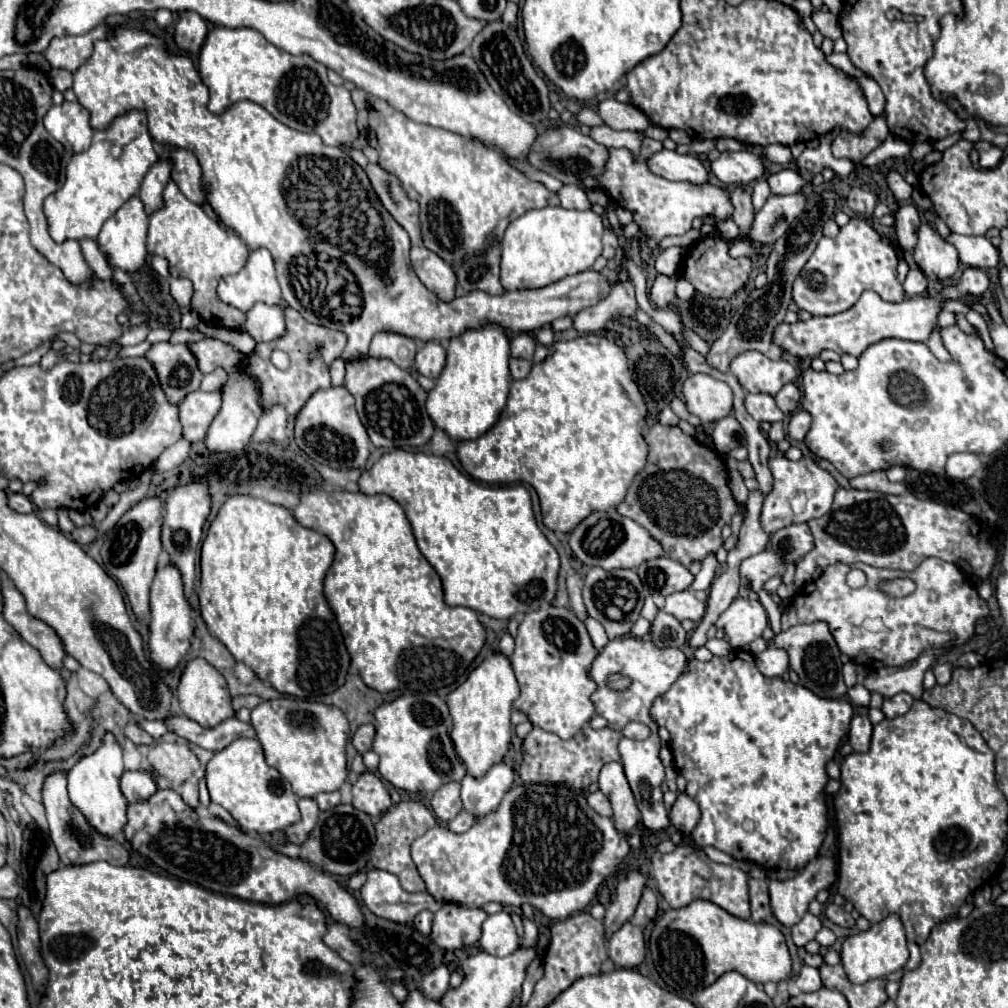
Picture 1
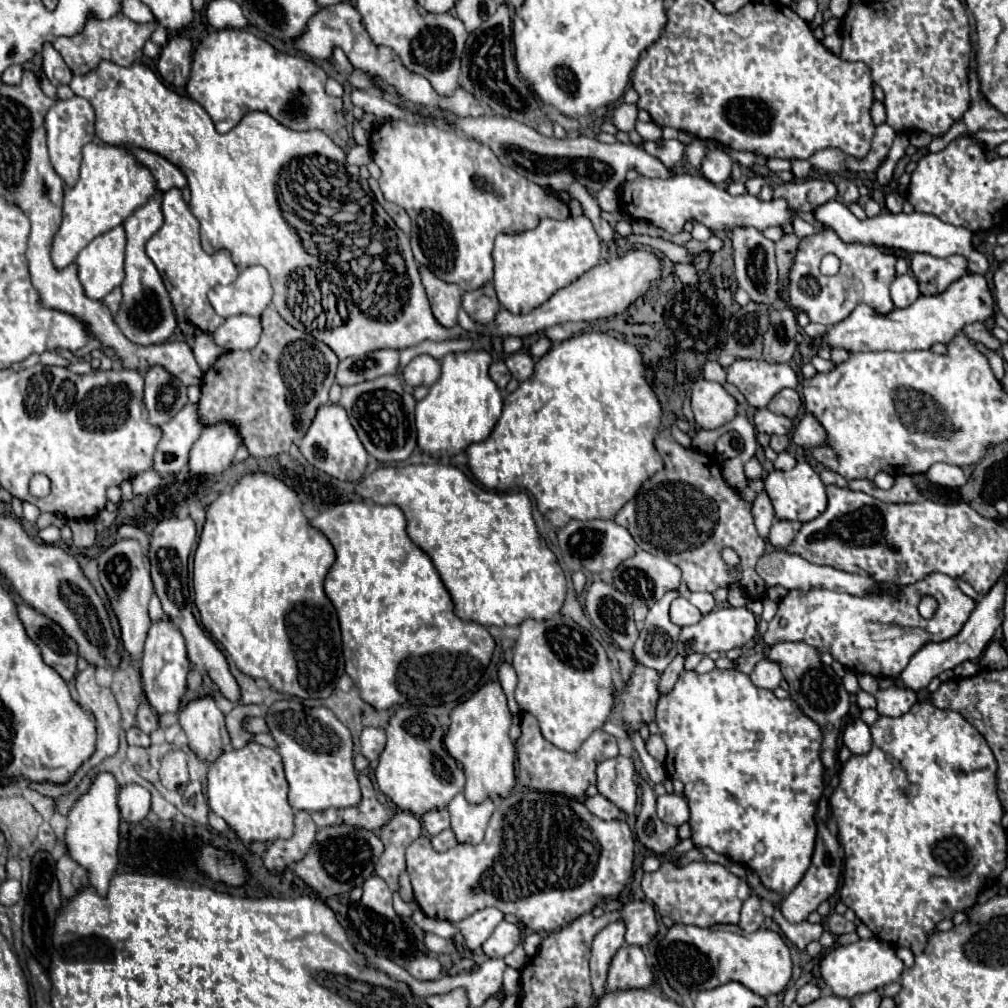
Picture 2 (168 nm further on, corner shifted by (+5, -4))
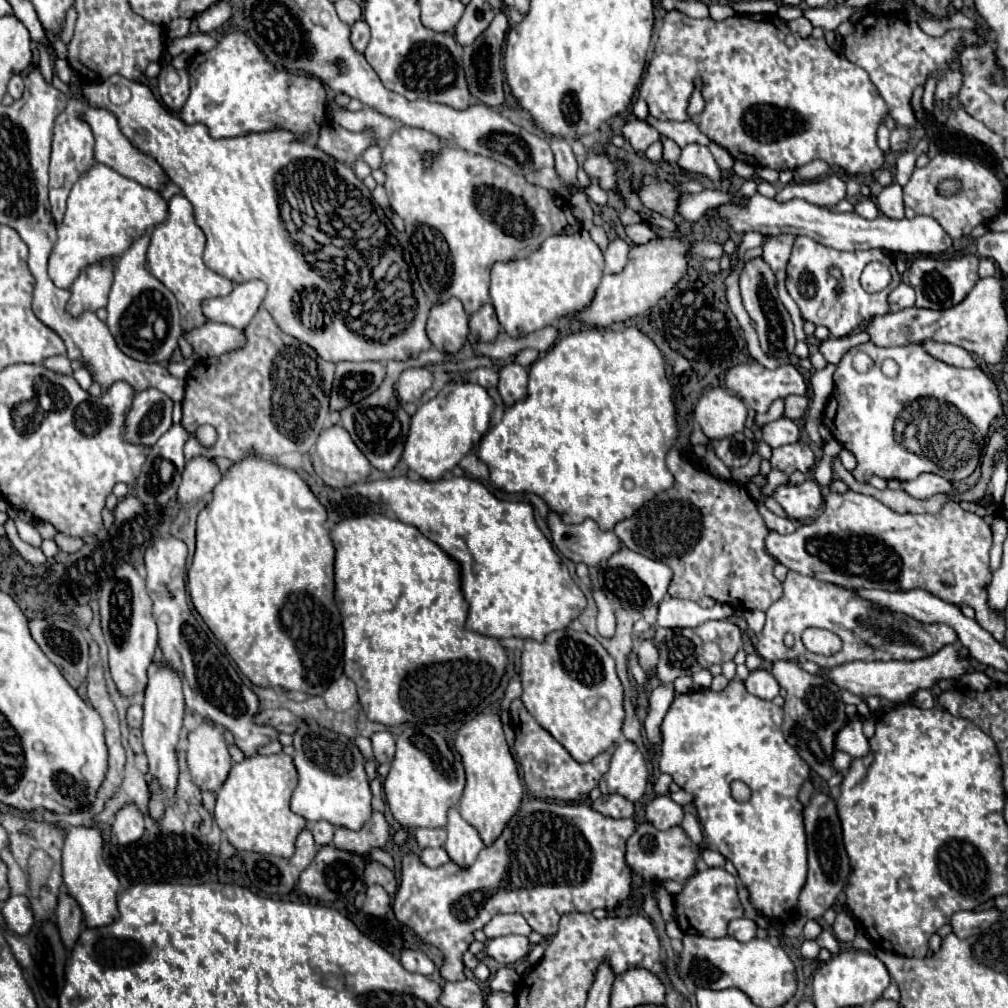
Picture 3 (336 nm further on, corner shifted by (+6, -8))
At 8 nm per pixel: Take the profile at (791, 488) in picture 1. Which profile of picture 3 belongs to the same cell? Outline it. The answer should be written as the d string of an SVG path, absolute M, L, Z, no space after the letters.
M805 480L803 484L781 484L775 488L773 498L781 504L787 516L797 522L817 518L823 506L823 494L815 480Z

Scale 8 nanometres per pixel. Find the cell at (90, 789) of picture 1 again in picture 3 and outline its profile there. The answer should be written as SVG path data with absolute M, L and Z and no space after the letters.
M73 826L63 844L63 882L79 902L85 926L105 926L117 918L119 880L103 858L103 832L97 826Z

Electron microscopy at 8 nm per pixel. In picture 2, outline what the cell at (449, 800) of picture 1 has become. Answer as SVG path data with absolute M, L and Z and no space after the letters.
M434 810L434 812L428 812L428 814L422 816L422 824L424 824L424 828L428 830L430 836L440 834L442 830L450 828L450 814L448 814L448 810Z

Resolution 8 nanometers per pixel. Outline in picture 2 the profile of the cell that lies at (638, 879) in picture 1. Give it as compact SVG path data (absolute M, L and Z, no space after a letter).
M612 922L602 932L596 934L592 944L592 958L590 958L590 980L594 990L594 1004L598 998L606 994L606 976L610 968L610 960L614 958L614 952L624 946L624 922Z

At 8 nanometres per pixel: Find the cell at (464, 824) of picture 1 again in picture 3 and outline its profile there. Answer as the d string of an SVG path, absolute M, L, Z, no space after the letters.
M425 848L421 852L421 860L423 860L423 864L435 868L435 866L441 866L441 864L449 862L449 854L447 854L445 848Z

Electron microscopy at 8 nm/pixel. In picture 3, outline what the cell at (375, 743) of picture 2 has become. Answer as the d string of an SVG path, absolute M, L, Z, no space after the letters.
M377 732L371 736L373 754L375 754L377 762L391 762L393 760L393 752L395 752L393 740L395 738L389 732Z

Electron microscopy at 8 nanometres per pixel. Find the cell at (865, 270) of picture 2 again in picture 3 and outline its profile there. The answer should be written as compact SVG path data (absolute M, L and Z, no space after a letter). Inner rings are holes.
M797 236L789 264L787 264L787 292L791 294L791 298L797 302L797 306L801 308L801 316L803 320L815 324L815 326L825 326L829 328L829 332L835 338L847 336L851 334L857 326L861 326L865 320L873 318L873 316L883 316L889 312L889 304L887 304L887 296L893 288L897 288L901 276L895 270L893 260L883 254L881 250L869 250L869 252L837 252L833 248L825 248L823 244L817 244L815 240L807 238L807 236ZM879 260L881 264L887 264L887 268L893 272L893 280L891 284L877 292L877 294L869 294L861 288L859 284L859 276L863 272L863 268L873 262ZM829 266L837 266L843 272L841 282L837 282L835 278L831 278L827 274Z

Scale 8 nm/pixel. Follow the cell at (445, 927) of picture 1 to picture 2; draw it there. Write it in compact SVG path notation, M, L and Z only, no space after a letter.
M484 908L484 910L478 910L476 914L460 920L460 922L454 922L454 924L462 930L462 934L466 938L466 948L476 950L488 940L490 932L494 932L494 928L502 920L504 920L504 914L498 908Z

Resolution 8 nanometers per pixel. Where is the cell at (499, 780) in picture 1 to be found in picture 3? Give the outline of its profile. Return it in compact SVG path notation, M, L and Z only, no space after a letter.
M449 808L449 822L445 830L447 830L445 850L449 852L449 858L459 866L473 864L477 860L479 850L485 846L477 828L465 822L457 808Z

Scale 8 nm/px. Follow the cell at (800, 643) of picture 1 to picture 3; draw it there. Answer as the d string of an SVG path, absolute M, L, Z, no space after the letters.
M775 660L771 664L771 674L777 678L781 688L787 690L785 696L785 718L783 718L783 732L785 740L797 748L799 756L817 772L821 778L829 780L833 776L833 752L835 752L835 736L845 726L845 702L841 700L841 690L833 682L825 682L809 672L805 672L793 660Z

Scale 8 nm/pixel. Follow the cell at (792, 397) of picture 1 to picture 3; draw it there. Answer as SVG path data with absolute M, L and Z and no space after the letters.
M787 396L783 416L791 418L791 420L797 420L807 412L807 404L809 404L809 400L805 396Z

